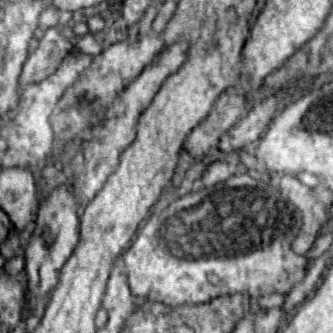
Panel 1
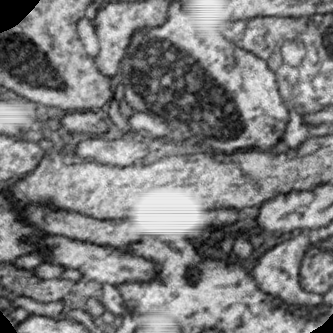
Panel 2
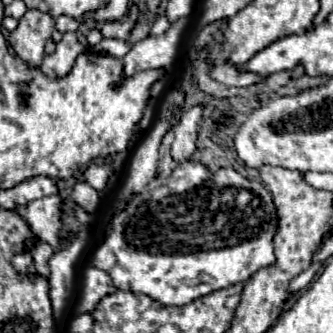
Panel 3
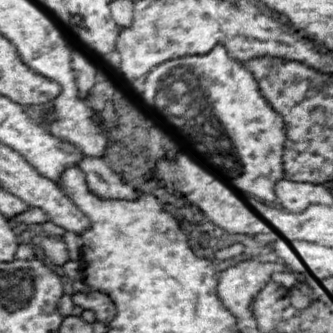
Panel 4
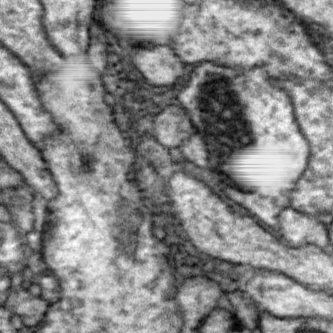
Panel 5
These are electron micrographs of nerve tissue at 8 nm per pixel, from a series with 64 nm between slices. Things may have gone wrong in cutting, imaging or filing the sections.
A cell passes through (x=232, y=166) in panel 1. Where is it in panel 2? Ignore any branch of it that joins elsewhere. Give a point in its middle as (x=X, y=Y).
(x=149, y=125)

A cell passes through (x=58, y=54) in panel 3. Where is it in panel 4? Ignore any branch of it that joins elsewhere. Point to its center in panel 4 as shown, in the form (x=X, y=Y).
(x=105, y=309)

